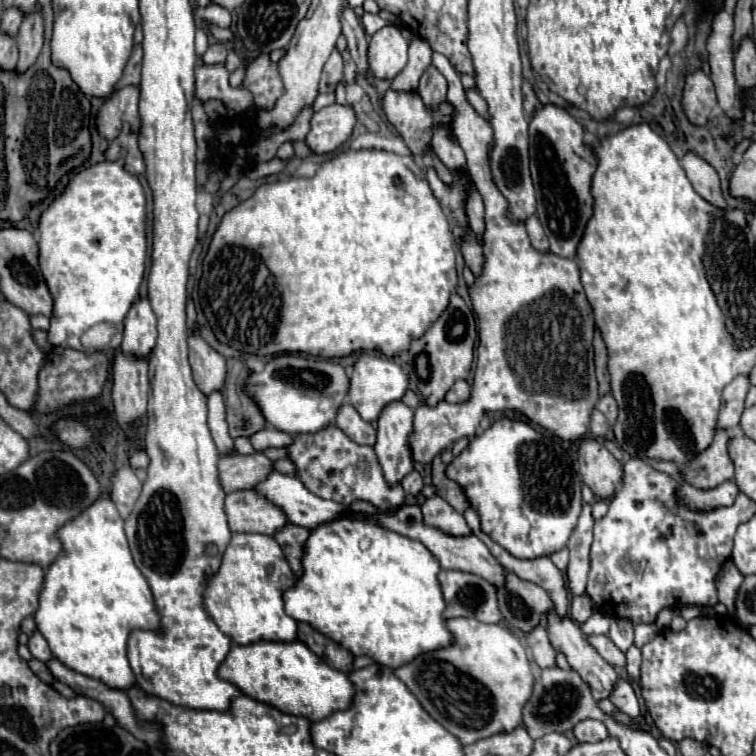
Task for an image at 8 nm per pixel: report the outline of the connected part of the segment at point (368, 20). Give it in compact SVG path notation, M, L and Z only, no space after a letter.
M364 12L364 16L362 16L362 26L364 26L364 30L366 30L368 36L372 36L374 32L378 32L378 30L384 28L386 24L388 24L386 20L382 20L380 16L374 16L374 14L370 14L370 12Z

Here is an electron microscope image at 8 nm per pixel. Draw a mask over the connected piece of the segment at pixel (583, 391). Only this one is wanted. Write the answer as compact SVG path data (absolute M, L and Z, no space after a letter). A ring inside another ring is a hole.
M432 52L432 64L444 74L448 80L448 100L456 108L454 118L454 134L466 152L468 170L478 192L484 198L484 232L482 232L482 250L484 250L484 266L480 276L476 276L474 284L468 288L474 312L478 316L478 348L476 348L476 370L474 384L468 402L450 404L446 400L436 406L422 404L416 410L414 434L412 434L412 454L414 462L430 464L436 454L446 450L460 438L472 438L476 428L486 412L502 412L516 410L524 414L530 422L542 426L544 430L560 436L562 440L578 440L584 438L590 424L590 410L594 410L598 402L598 382L594 376L594 350L592 350L592 334L594 334L594 316L590 304L586 300L582 282L580 282L580 266L576 260L556 256L552 252L540 252L530 244L524 222L510 222L506 218L506 198L494 186L490 166L488 166L488 144L494 138L490 124L468 104L464 86L460 76L448 62L444 54Z

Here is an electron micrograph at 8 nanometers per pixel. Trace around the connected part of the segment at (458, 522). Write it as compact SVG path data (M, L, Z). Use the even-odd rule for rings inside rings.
M434 496L434 498L428 498L424 504L422 504L422 514L424 514L424 522L428 526L434 526L434 528L440 528L452 536L468 536L470 534L470 528L464 520L462 514L458 514L444 498L440 496Z

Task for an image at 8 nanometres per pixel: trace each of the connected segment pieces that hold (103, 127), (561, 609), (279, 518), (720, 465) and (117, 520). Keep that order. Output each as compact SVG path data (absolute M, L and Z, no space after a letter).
M124 86L104 102L98 112L98 130L106 140L114 140L124 126L130 126L132 130L140 128L138 96L138 86Z
M480 532L478 536L490 548L494 558L498 558L498 562L502 562L502 566L506 570L514 572L522 580L528 580L528 582L542 586L550 594L552 602L556 604L556 612L560 616L566 616L566 612L568 612L568 588L566 588L564 572L558 570L550 558L544 556L544 558L534 558L534 560L520 560L520 558L514 558L510 552L506 552L502 546L498 546L486 534Z
M236 490L226 496L226 514L232 532L276 534L290 520L280 506L274 506L258 490Z
M716 430L712 446L682 466L684 482L696 488L714 488L732 480L734 464L728 454L728 442L730 434L726 430Z
M104 494L88 510L62 526L58 530L58 538L64 544L64 554L60 554L56 562L46 570L44 588L40 592L40 606L34 614L38 632L48 640L54 658L58 658L70 670L90 678L98 678L110 688L128 690L136 686L136 678L126 656L128 636L134 630L158 630L160 614L156 610L154 596L144 574L132 560L124 534L124 520L120 518L114 502Z

